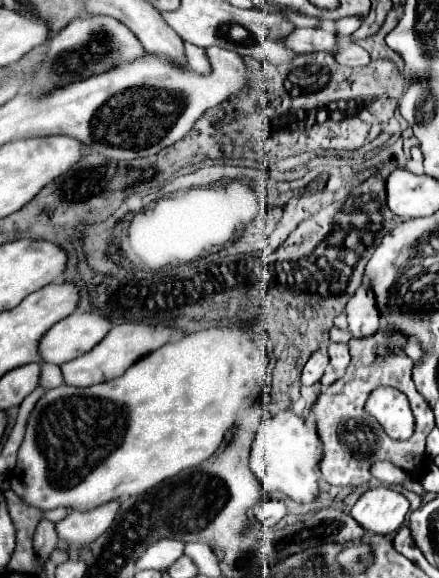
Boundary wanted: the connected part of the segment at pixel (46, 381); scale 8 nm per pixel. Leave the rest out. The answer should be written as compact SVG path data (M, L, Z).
M44 363L42 365L42 373L40 373L40 385L44 389L54 389L54 387L60 387L64 381L62 381L62 373L60 373L60 367L56 365L50 365L50 363Z

